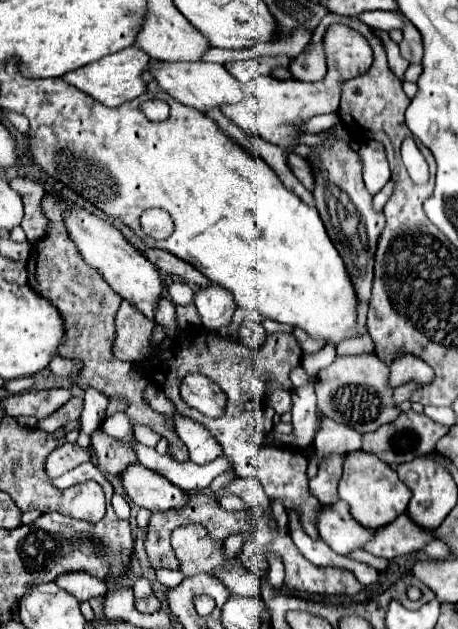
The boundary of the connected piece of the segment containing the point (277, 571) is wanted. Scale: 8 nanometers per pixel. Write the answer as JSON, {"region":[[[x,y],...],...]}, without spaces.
{"region":[[[265,556],[265,560],[269,562],[269,582],[273,584],[273,588],[281,588],[283,576],[285,576],[285,566],[281,564],[281,558],[279,556]]]}

